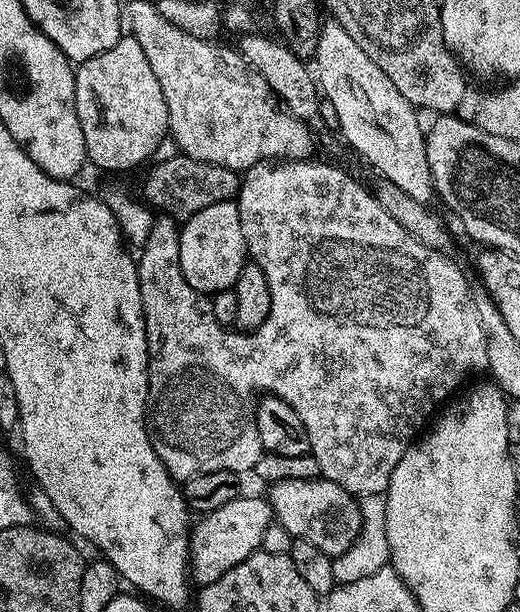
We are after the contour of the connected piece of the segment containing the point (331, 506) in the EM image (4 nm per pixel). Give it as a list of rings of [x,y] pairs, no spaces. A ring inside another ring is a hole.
[[[318,477],[307,481],[279,481],[268,488],[267,498],[273,518],[294,539],[311,541],[315,549],[334,557],[347,553],[361,535],[361,515],[358,500],[339,484]]]

